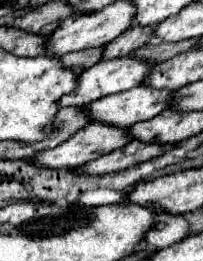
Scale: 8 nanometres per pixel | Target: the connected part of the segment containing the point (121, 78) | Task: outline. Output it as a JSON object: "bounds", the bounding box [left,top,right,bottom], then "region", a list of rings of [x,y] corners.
{"bounds":[60,57,154,107],"region":[[[116,57],[116,59],[102,59],[100,63],[86,69],[80,79],[78,87],[60,99],[60,107],[66,105],[88,105],[100,97],[114,95],[144,83],[144,77],[152,71],[154,63],[150,59],[138,57]]]}

